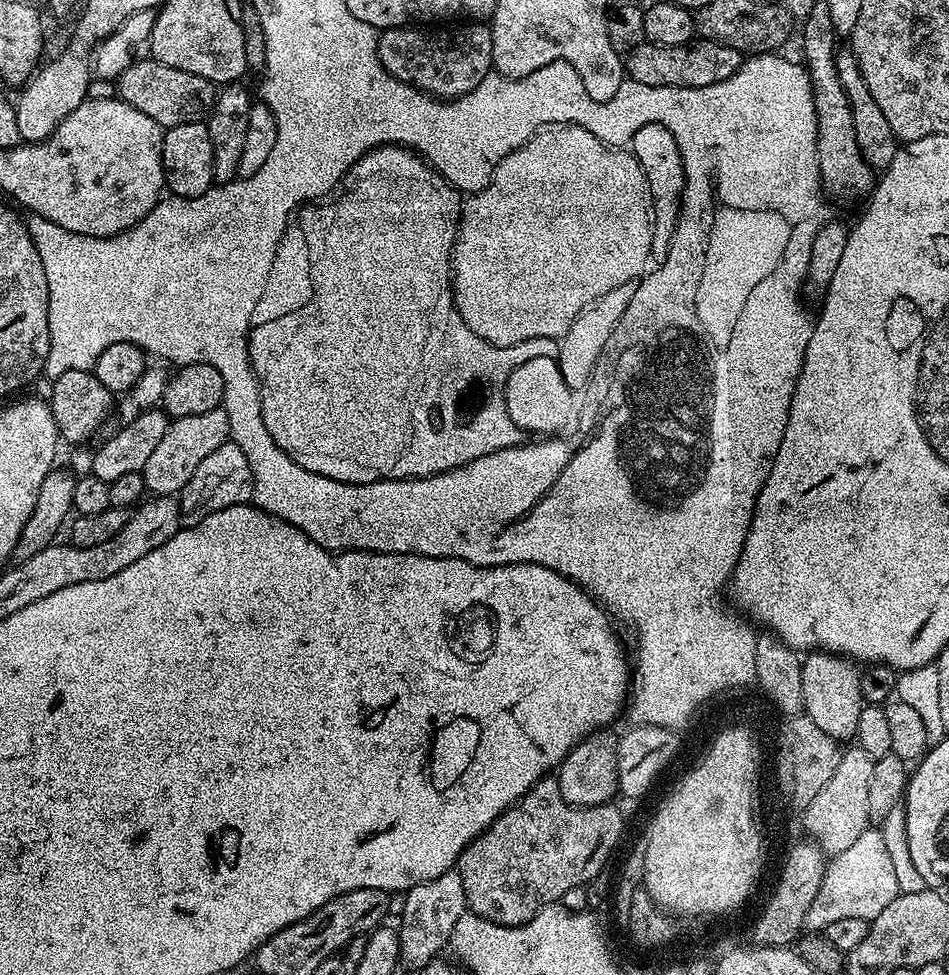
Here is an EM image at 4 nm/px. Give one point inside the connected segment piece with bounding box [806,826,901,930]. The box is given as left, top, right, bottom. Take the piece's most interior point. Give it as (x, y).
(859, 883)

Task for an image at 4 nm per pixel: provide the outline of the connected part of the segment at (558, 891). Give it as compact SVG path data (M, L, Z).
M542 778L517 804L510 805L481 836L475 836L475 838L464 847L464 853L458 861L458 871L461 876L462 887L465 890L465 902L467 907L475 916L481 916L495 924L505 924L508 928L516 928L519 924L530 922L541 910L548 908L551 904L560 904L566 893L570 890L588 886L588 883L607 866L608 859L611 858L612 851L615 850L616 843L619 842L620 835L624 832L624 816L615 808L616 806L615 803L609 802L607 804L599 804L598 806L582 806L579 808L570 802L566 802L566 798L562 798L562 790L558 786L558 782L555 778Z

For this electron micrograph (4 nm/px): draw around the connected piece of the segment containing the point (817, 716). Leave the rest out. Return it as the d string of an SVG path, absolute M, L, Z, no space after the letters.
M819 650L809 651L802 663L803 715L810 717L824 733L830 734L830 738L837 742L851 741L858 730L858 714L862 714L865 706L860 689L860 668L837 653Z

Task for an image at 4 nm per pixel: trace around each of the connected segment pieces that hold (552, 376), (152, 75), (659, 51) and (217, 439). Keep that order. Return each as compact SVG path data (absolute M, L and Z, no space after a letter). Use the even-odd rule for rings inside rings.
M552 357L533 358L516 368L505 382L503 392L508 414L521 431L549 436L567 424L576 400L562 378L559 361Z
M149 58L139 60L137 64L130 66L130 70L123 72L116 81L116 90L119 99L134 106L134 110L142 110L146 118L154 118L154 122L167 130L203 121L214 106L218 88L212 81L198 74L190 74L186 70L178 70Z
M694 38L682 46L639 44L623 57L627 79L642 82L642 86L670 86L671 88L697 88L714 86L739 70L742 53L737 48L719 44L716 40Z
M223 406L210 410L206 414L190 414L175 417L169 423L162 442L150 454L144 467L144 486L152 496L176 496L183 492L186 482L198 470L198 466L218 450L218 446L229 443L226 410Z

